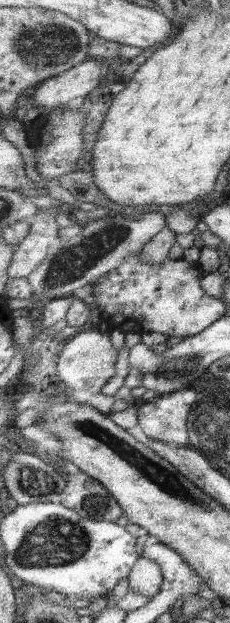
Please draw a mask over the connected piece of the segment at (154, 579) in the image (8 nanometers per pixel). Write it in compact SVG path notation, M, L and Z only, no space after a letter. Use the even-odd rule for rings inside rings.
M144 557L136 562L132 574L127 579L129 580L129 587L150 597L154 597L161 592L164 581L160 564Z

